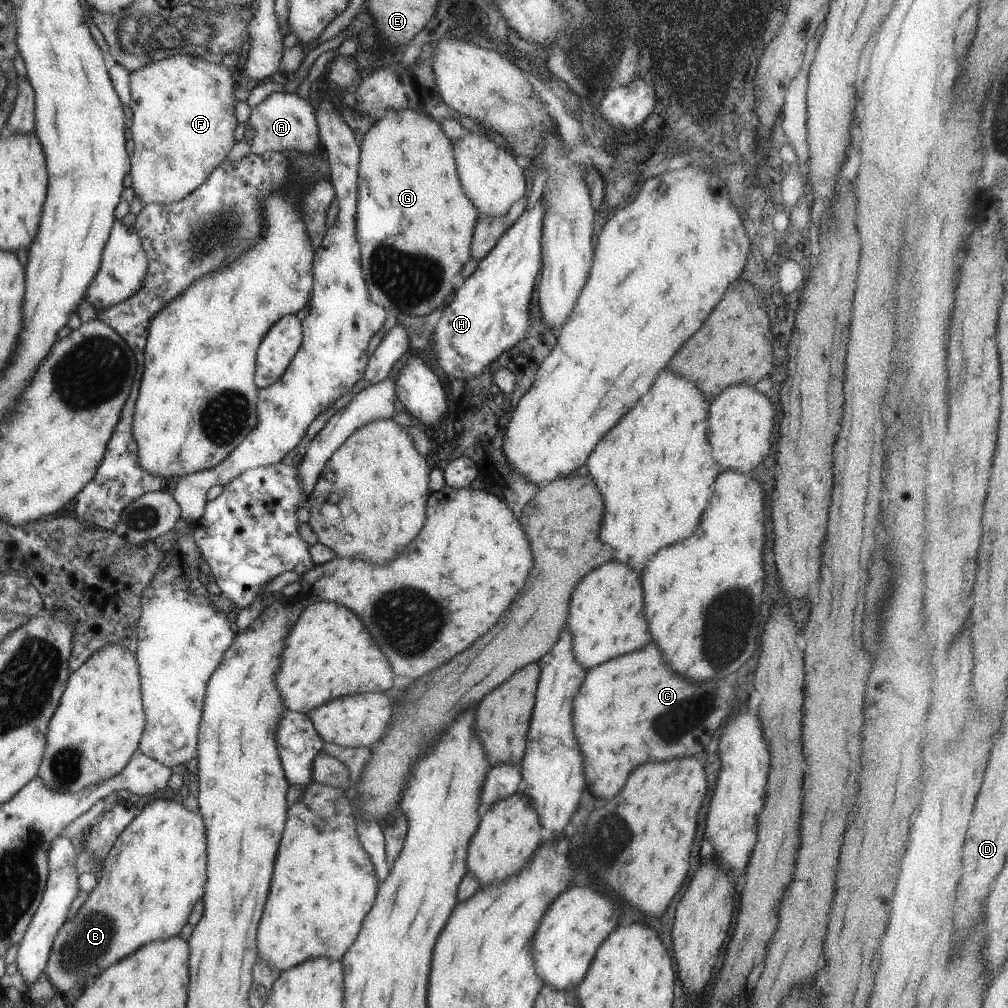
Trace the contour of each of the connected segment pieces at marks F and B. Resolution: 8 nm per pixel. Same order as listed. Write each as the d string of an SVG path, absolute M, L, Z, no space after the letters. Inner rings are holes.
M171 55L129 73L133 148L128 174L134 197L143 204L181 200L205 182L234 145L235 80L222 63Z
M165 792L161 795L157 795L157 798L155 798L155 796L151 797L147 806L144 806L142 811L140 811L139 814L136 814L129 821L129 824L126 824L125 828L117 835L107 856L102 862L102 869L100 870L100 875L96 880L95 886L88 894L85 902L73 915L73 918L65 920L54 936L51 948L49 949L49 956L44 968L44 974L55 988L55 991L62 994L63 992L67 992L67 990L73 990L73 988L83 989L83 986L95 979L102 970L105 970L105 968L110 964L113 964L113 962L117 962L121 956L127 956L142 944L154 940L165 940L170 936L178 935L179 930L183 928L183 924L187 922L192 906L202 898L203 884L205 884L205 878L207 878L205 854L205 830L203 830L203 820L201 820L201 816L199 816L199 814L193 814L193 812L189 810L185 810L185 807L183 807L176 795L171 796L171 794Z

